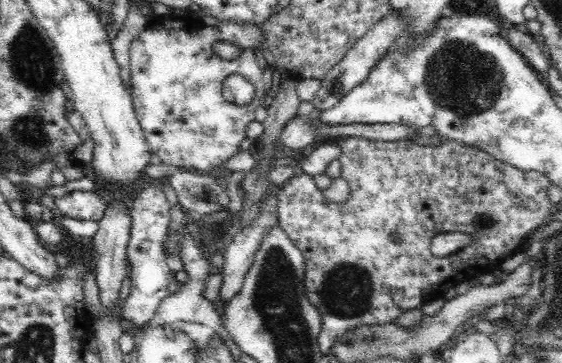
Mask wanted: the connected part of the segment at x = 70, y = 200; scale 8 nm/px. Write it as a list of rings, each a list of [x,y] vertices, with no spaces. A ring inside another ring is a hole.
[[[71,191],[60,199],[54,198],[64,217],[91,219],[99,221],[104,216],[106,205],[97,193],[90,191]]]

